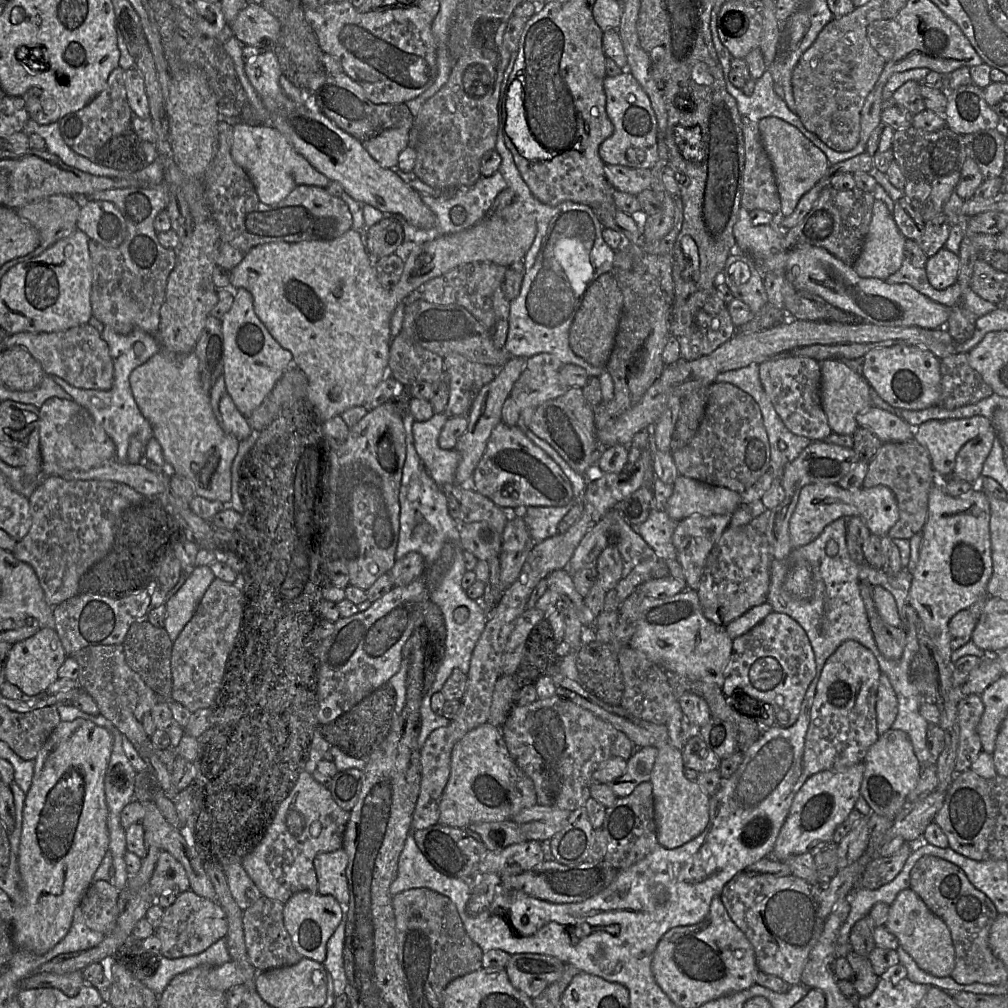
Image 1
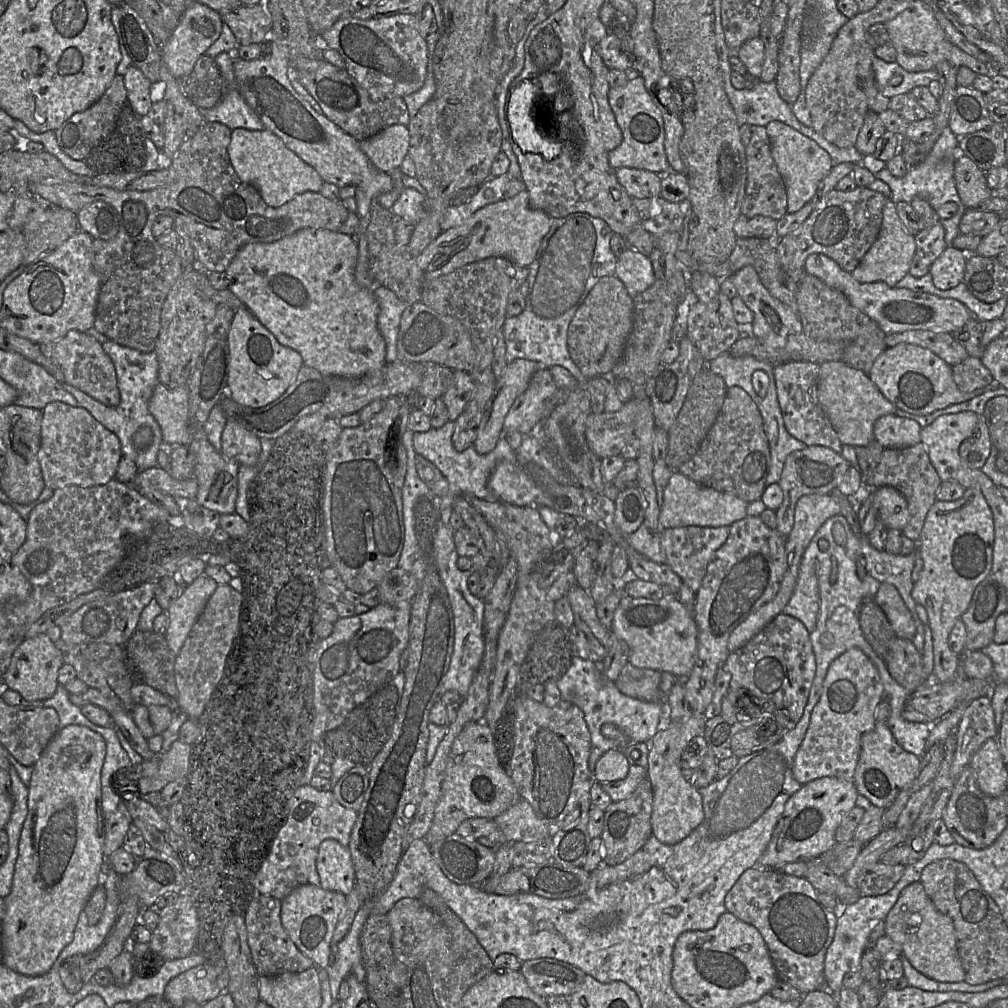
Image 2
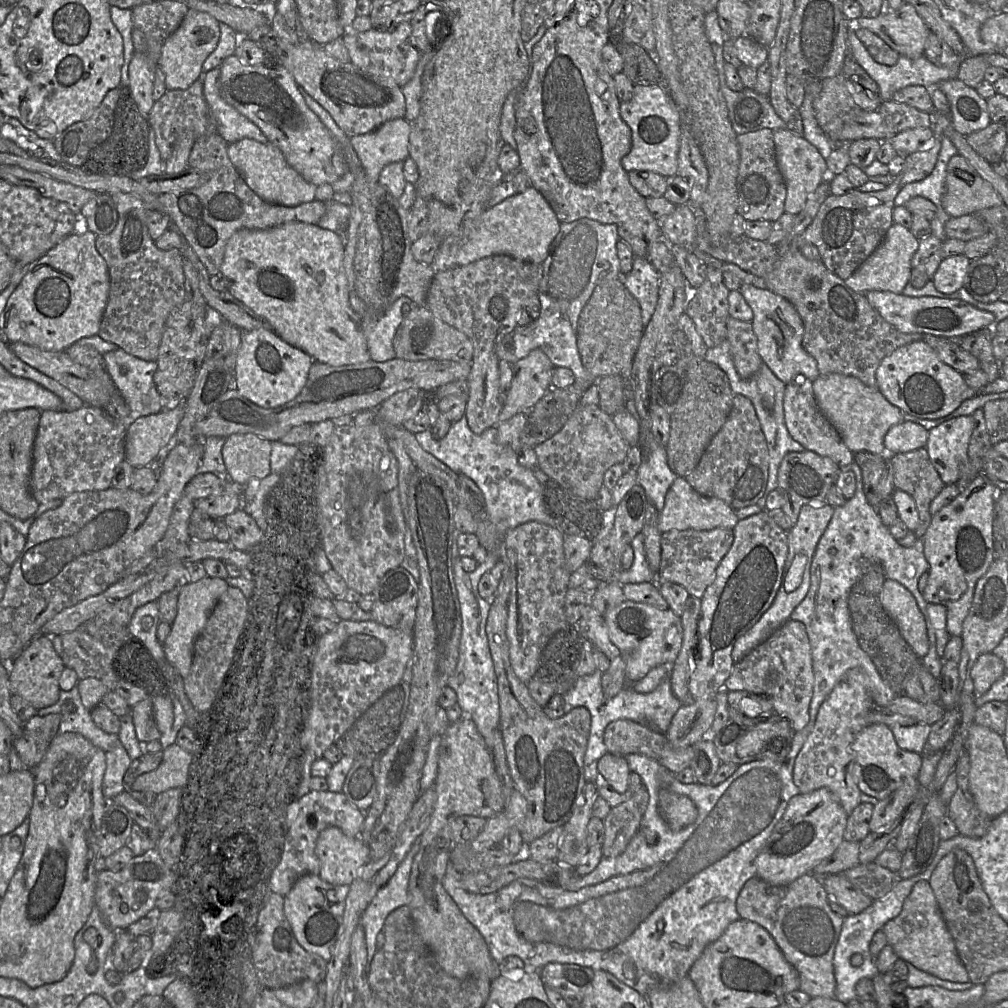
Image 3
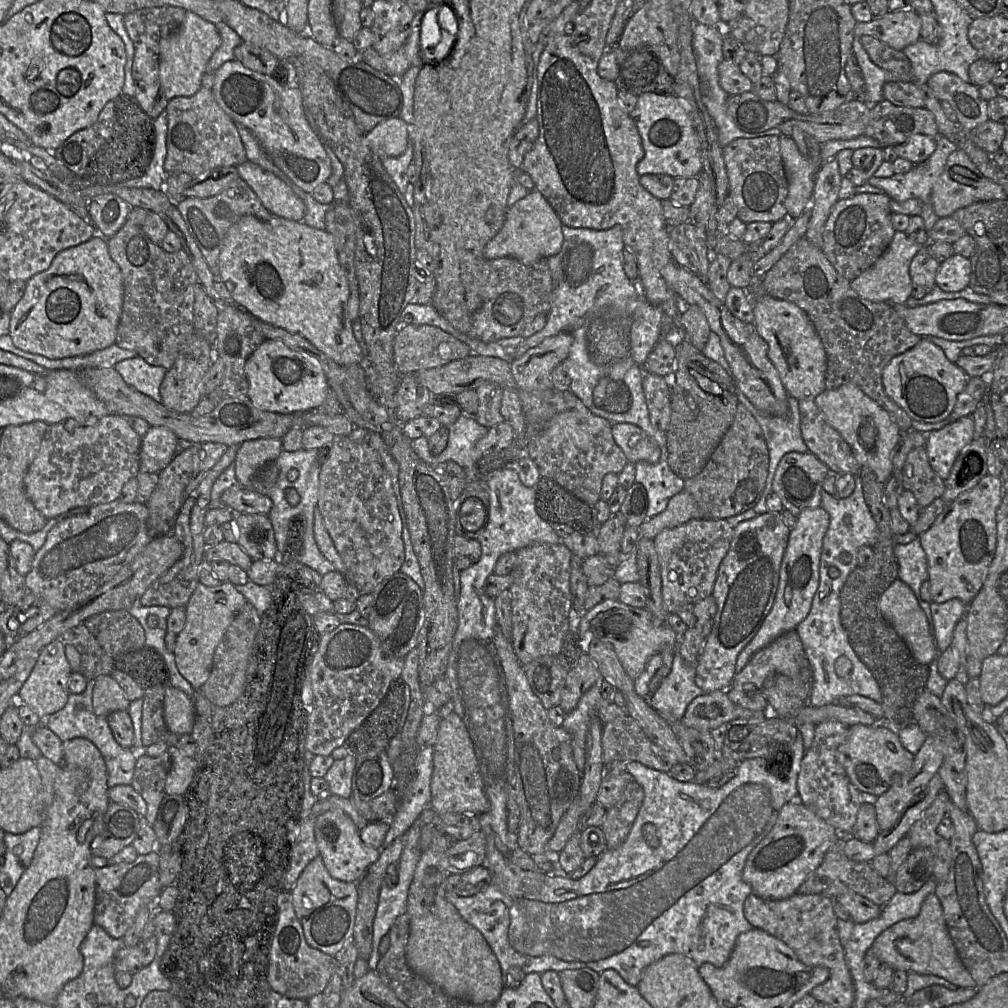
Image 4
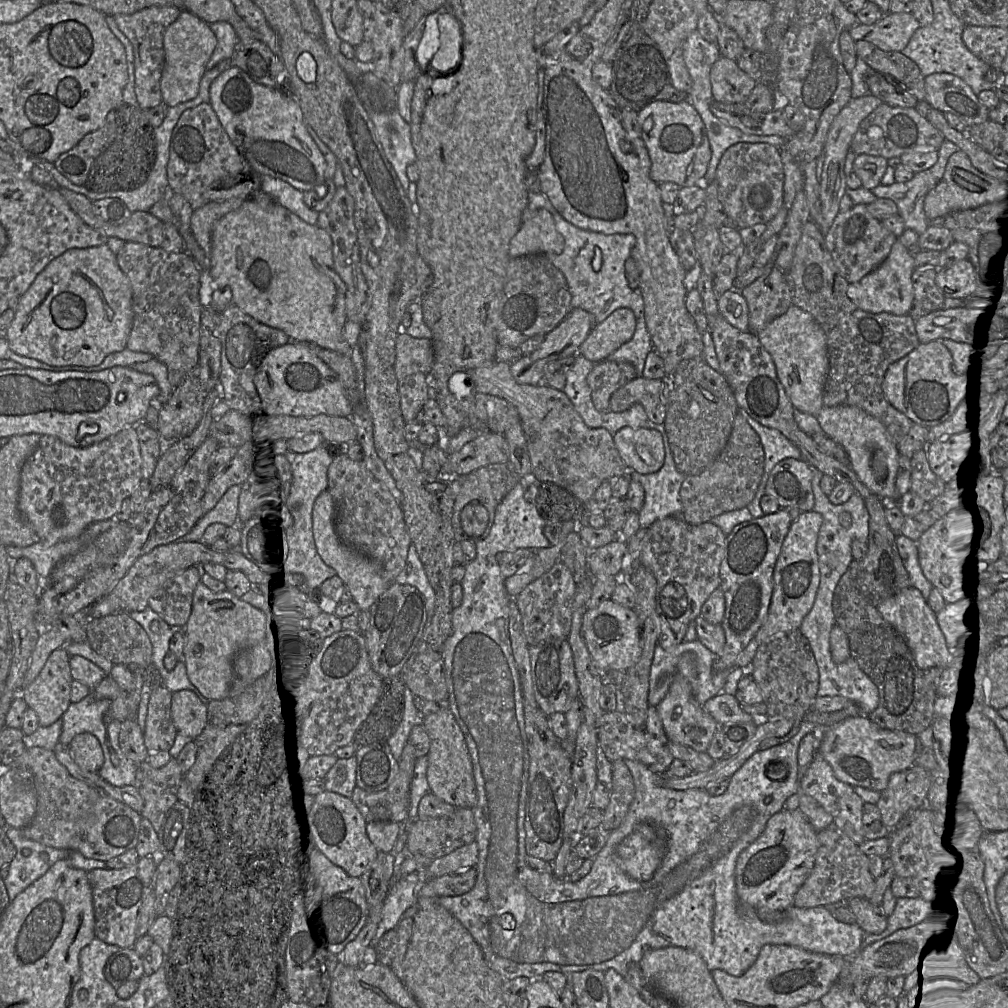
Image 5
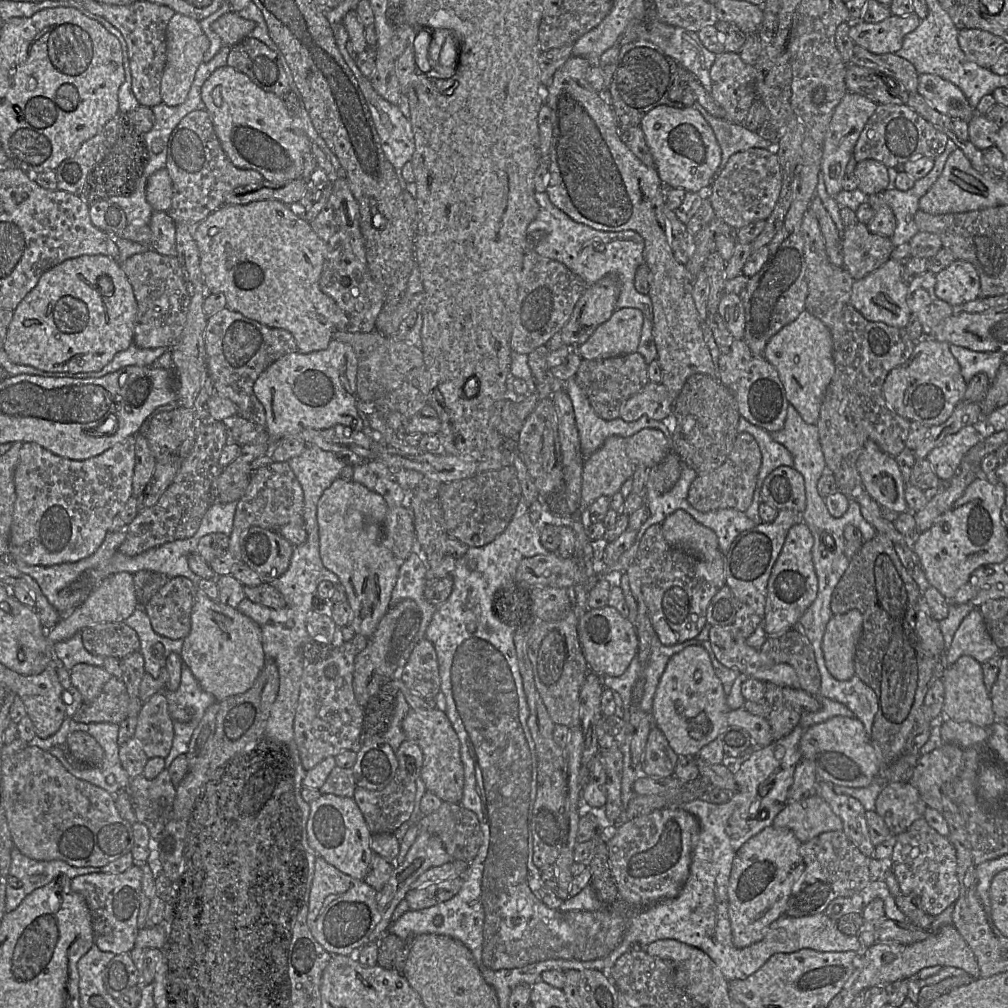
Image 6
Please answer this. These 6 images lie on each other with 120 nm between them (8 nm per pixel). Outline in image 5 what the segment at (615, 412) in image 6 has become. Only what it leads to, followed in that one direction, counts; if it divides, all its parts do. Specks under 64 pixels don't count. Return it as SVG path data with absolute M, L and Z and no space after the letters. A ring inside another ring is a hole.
M604 360L595 363L587 376L595 408L601 413L610 412L613 393L637 377L635 367L629 362Z

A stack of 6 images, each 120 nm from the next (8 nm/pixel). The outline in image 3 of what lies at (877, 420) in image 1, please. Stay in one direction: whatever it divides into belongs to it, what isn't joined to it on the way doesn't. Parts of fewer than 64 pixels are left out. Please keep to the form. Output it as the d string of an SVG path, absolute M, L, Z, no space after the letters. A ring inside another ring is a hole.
M899 422L892 426L884 437L886 453L894 455L924 448L928 431L913 422Z

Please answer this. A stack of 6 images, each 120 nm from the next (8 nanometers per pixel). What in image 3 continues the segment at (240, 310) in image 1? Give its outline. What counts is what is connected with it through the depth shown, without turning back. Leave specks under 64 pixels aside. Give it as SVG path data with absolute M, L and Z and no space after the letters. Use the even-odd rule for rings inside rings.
M271 328L242 331L235 366L235 389L257 406L279 407L301 392L313 361L307 353L283 341Z

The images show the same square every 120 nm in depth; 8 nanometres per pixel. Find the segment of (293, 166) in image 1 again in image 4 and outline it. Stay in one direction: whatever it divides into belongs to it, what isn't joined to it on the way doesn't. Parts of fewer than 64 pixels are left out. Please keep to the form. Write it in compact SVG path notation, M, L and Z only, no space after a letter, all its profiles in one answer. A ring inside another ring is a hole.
M249 160L235 168L220 168L220 170L221 174L236 171L272 214L293 221L304 219L306 214L304 201L273 173Z

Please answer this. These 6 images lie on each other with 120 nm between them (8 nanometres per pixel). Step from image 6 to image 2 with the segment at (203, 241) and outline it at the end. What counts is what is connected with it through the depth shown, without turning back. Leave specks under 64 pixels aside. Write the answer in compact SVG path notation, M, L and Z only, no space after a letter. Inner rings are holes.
M303 228L275 242L242 246L225 273L228 289L280 344L297 351L304 365L327 376L353 377L386 364L386 344L377 325L379 304L372 290L356 282L354 271L357 259L358 243L354 236Z

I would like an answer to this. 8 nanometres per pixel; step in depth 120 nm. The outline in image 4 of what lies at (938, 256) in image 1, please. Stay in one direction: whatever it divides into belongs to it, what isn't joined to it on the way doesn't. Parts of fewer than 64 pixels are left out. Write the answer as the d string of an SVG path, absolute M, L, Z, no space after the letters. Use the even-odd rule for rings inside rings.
M954 254L940 264L935 283L944 292L959 292L969 286L970 274L970 260Z

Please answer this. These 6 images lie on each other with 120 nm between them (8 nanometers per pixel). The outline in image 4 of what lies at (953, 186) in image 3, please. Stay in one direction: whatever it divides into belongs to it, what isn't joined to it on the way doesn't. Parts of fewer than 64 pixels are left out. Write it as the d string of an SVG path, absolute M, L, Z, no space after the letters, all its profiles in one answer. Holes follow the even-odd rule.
M956 150L948 156L944 171L932 188L931 200L935 214L939 218L945 218L978 202L1007 200L1007 195L999 184L979 171L964 151Z

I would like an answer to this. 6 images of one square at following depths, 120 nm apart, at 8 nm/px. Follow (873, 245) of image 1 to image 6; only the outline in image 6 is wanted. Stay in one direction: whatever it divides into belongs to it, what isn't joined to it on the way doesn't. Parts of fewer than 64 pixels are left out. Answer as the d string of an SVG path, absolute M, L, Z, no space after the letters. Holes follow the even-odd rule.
M890 258L880 268L854 281L851 289L851 304L865 319L871 322L883 322L897 328L907 326L911 311L906 302L909 284L902 279L903 267Z

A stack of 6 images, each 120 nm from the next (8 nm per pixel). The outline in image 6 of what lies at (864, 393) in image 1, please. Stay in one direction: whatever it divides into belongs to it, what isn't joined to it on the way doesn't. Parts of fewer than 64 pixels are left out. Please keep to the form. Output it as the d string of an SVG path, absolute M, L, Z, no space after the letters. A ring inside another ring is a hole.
M867 441L858 457L857 469L864 489L881 507L898 513L909 511L905 499L906 484L894 457L884 453L873 441Z

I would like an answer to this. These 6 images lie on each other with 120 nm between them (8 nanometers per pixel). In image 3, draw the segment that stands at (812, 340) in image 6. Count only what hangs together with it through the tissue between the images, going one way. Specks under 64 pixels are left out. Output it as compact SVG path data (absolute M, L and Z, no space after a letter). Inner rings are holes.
M743 283L739 292L753 312L751 324L763 363L785 384L797 378L817 379L820 372L816 360L803 348L804 325L795 307L782 296L752 284Z

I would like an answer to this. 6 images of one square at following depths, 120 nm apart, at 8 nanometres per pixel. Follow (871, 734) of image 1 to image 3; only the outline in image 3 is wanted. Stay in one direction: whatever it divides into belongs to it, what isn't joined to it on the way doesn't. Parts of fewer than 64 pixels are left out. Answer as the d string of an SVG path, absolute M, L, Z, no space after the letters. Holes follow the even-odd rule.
M849 669L821 704L813 729L794 763L793 781L801 793L827 788L847 815L861 803L861 791L853 778L852 743L856 735L868 726L866 715L872 710L872 702L861 669Z

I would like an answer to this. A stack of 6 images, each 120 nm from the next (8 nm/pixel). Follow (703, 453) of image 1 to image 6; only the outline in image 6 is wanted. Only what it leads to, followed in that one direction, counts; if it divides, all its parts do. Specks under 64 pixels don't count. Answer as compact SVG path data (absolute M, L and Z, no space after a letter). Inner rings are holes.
M746 432L738 433L732 450L718 468L698 475L688 492L688 502L696 510L708 513L725 508L745 512L752 503L757 485L762 455L755 438Z

